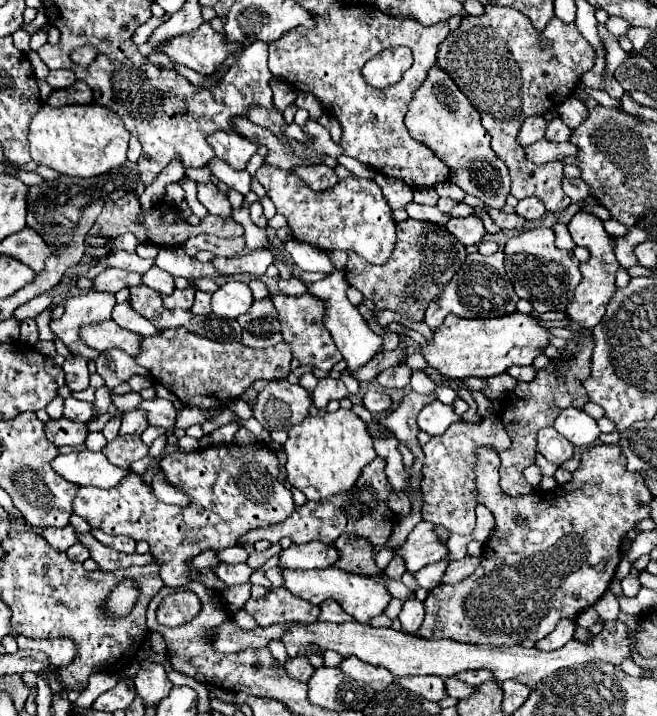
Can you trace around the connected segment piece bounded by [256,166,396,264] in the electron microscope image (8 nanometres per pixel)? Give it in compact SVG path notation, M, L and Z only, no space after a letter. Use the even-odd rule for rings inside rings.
M260 166L256 178L266 188L278 214L288 220L292 236L320 250L356 252L370 264L388 262L396 244L396 220L392 208L384 202L380 188L372 180L350 176L340 180L332 190L314 192L288 170Z

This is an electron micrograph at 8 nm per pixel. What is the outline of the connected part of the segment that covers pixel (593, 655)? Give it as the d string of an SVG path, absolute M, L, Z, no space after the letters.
M618 620L606 622L604 630L592 640L592 644L582 644L578 640L570 640L558 650L552 652L540 652L536 648L524 648L524 646L492 646L492 644L462 644L456 640L424 640L416 638L392 628L370 628L360 622L344 622L344 624L332 624L332 622L314 622L314 624L298 624L292 630L288 630L282 638L286 652L290 658L296 656L296 652L308 648L310 644L320 646L322 650L336 650L342 656L356 656L368 664L384 666L388 668L394 678L412 676L412 674L434 674L434 676L454 676L464 670L478 670L488 668L496 676L496 680L512 680L524 682L528 688L536 688L542 678L550 676L552 672L584 662L612 662L620 666L624 658L630 658L630 648L626 642L626 626Z

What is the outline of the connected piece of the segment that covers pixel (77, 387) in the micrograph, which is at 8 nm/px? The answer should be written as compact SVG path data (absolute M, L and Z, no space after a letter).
M70 356L64 362L65 384L74 392L80 392L90 386L88 361L82 356Z

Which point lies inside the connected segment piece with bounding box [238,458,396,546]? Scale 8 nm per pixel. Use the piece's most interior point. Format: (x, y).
(362, 510)

